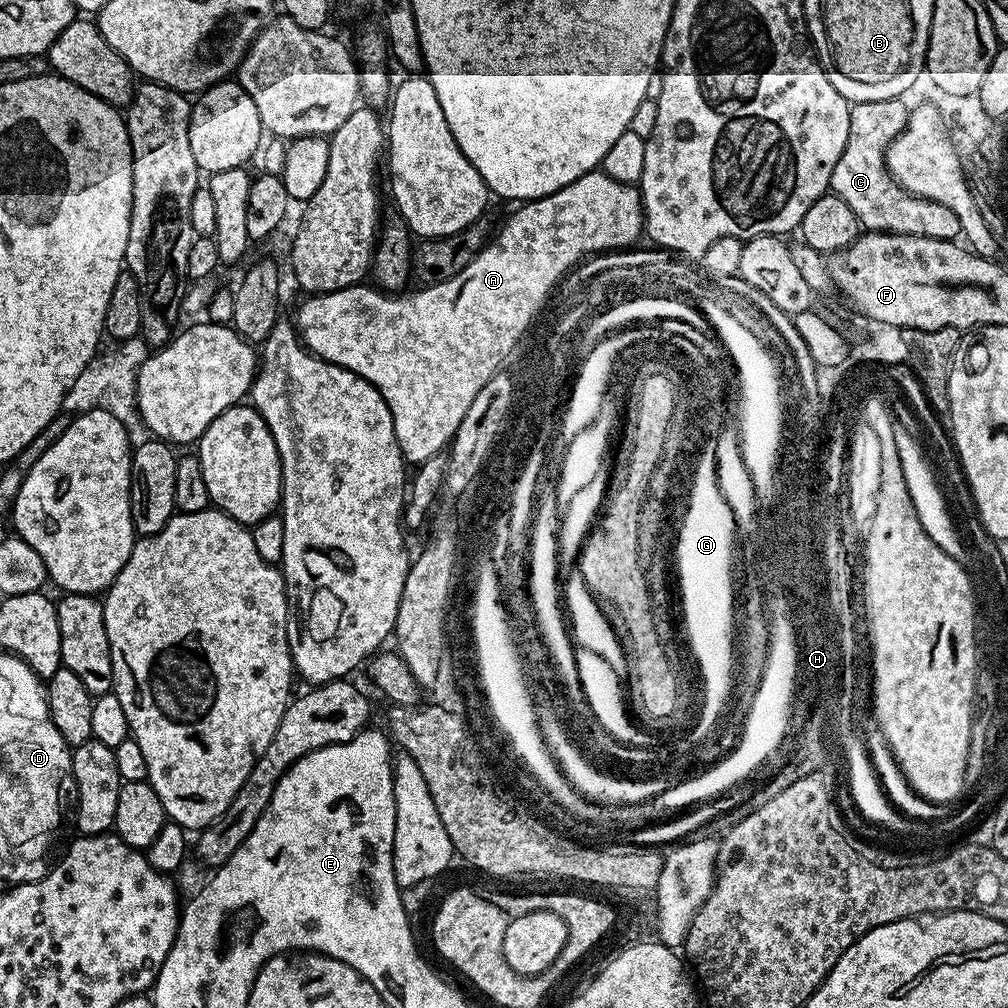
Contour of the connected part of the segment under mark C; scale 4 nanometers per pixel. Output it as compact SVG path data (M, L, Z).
M897 98L895 100L875 100L874 102L853 103L851 105L850 134L846 138L842 158L838 158L838 162L832 171L831 191L838 198L842 198L842 202L846 202L846 206L850 206L850 210L854 210L854 214L859 218L865 229L873 232L897 232L903 236L925 236L926 238L938 238L939 240L956 240L960 236L960 223L955 214L946 210L946 206L942 206L938 202L924 200L920 196L905 192L888 173L888 165L885 163L888 147L894 138L898 138L898 134L902 134L902 130L908 121L910 108L909 105L904 105L904 102L903 99Z

